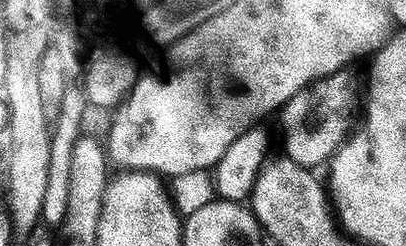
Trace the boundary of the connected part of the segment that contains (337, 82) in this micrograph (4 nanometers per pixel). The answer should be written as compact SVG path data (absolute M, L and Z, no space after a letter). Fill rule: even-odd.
M345 67L328 77L318 79L314 84L298 91L298 95L291 97L278 110L280 141L284 144L283 156L294 159L294 163L310 170L315 170L316 165L323 166L331 162L341 143L347 141L353 132L362 105L362 81L352 71Z

